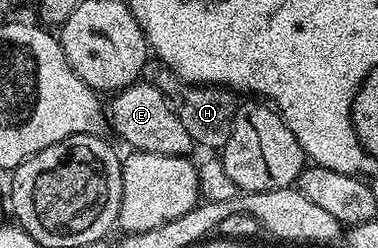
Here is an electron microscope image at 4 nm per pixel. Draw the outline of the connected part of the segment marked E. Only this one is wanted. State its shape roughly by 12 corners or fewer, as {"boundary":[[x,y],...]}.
{"boundary":[[137,82],[106,116],[137,152],[188,156],[194,145],[168,99]]}

